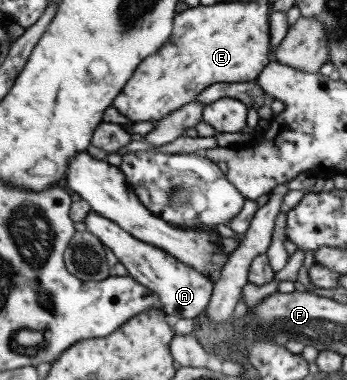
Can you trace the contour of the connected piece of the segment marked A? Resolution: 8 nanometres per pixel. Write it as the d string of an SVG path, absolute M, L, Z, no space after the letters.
M91 211L84 220L87 230L99 238L104 246L115 254L119 262L127 269L129 276L137 283L151 289L159 295L165 315L172 320L195 319L205 311L213 293L214 282L201 272L184 265L169 253L135 239L127 231L119 228L113 221Z

